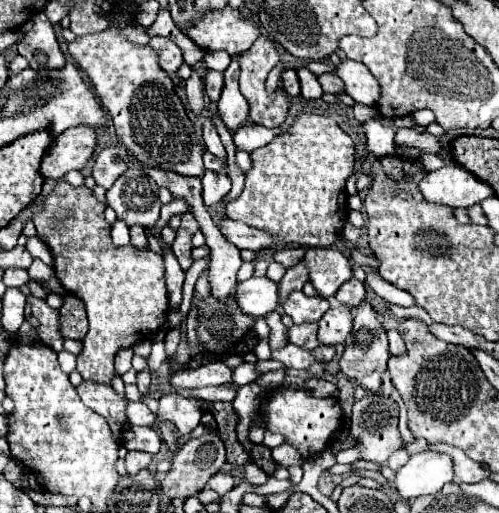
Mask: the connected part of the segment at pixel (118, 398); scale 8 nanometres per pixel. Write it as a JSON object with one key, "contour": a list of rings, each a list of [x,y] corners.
{"contour":[[[85,380],[77,386],[77,392],[85,406],[89,406],[91,410],[95,410],[107,420],[111,428],[111,436],[115,438],[117,444],[121,444],[123,434],[129,428],[127,414],[125,414],[125,408],[129,404],[127,396],[117,394],[111,384],[103,386],[101,382],[85,382]]]}

